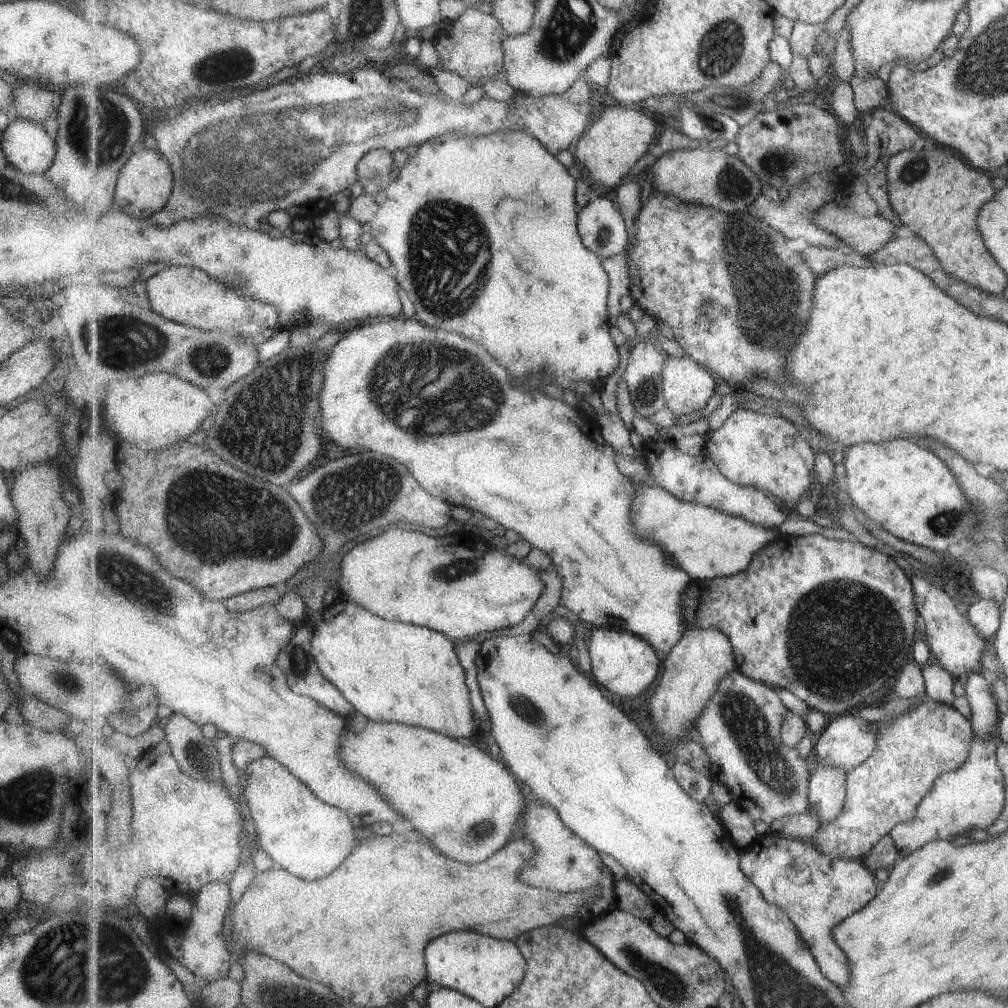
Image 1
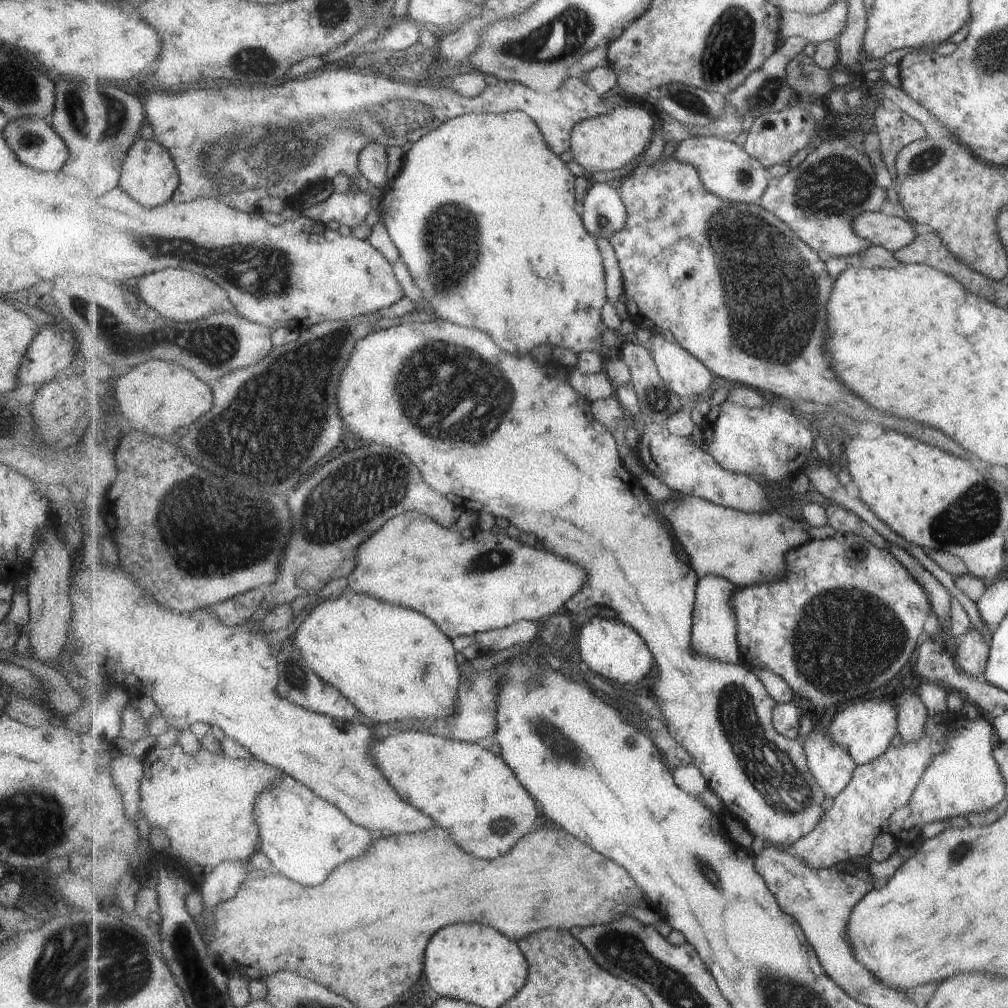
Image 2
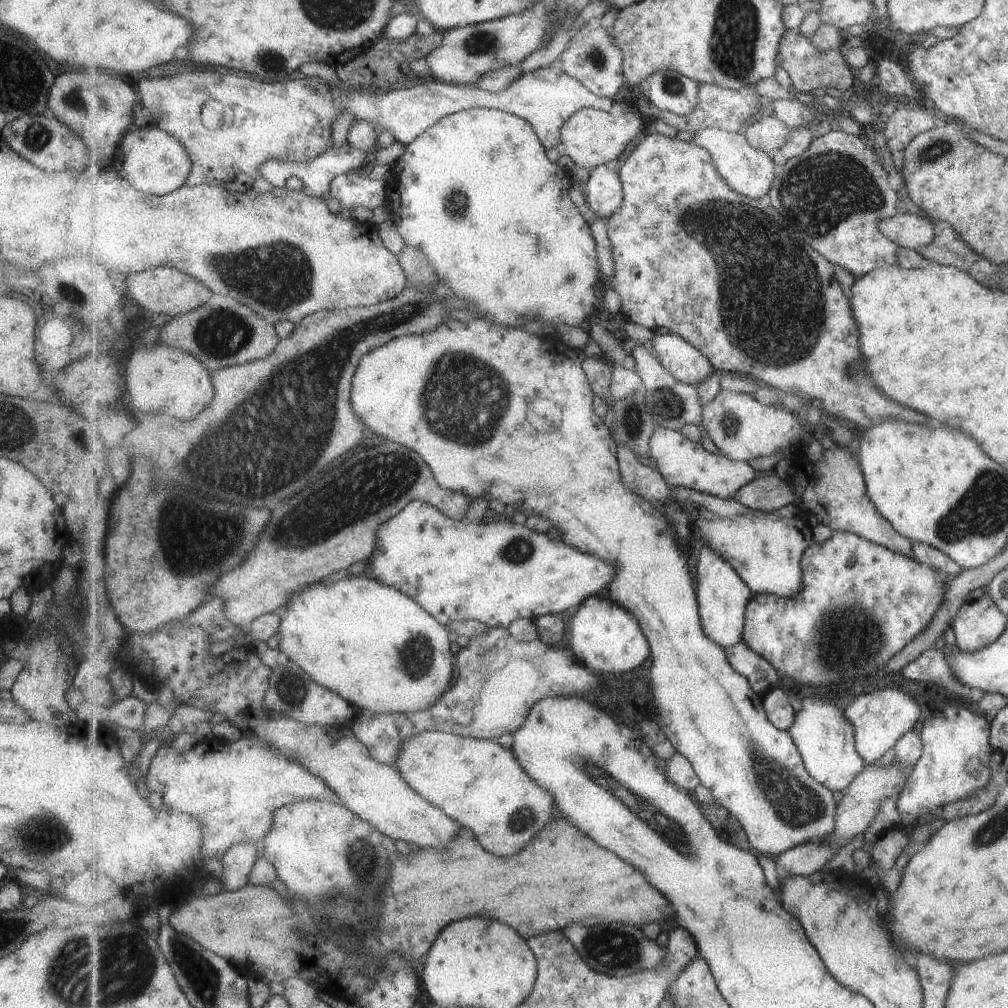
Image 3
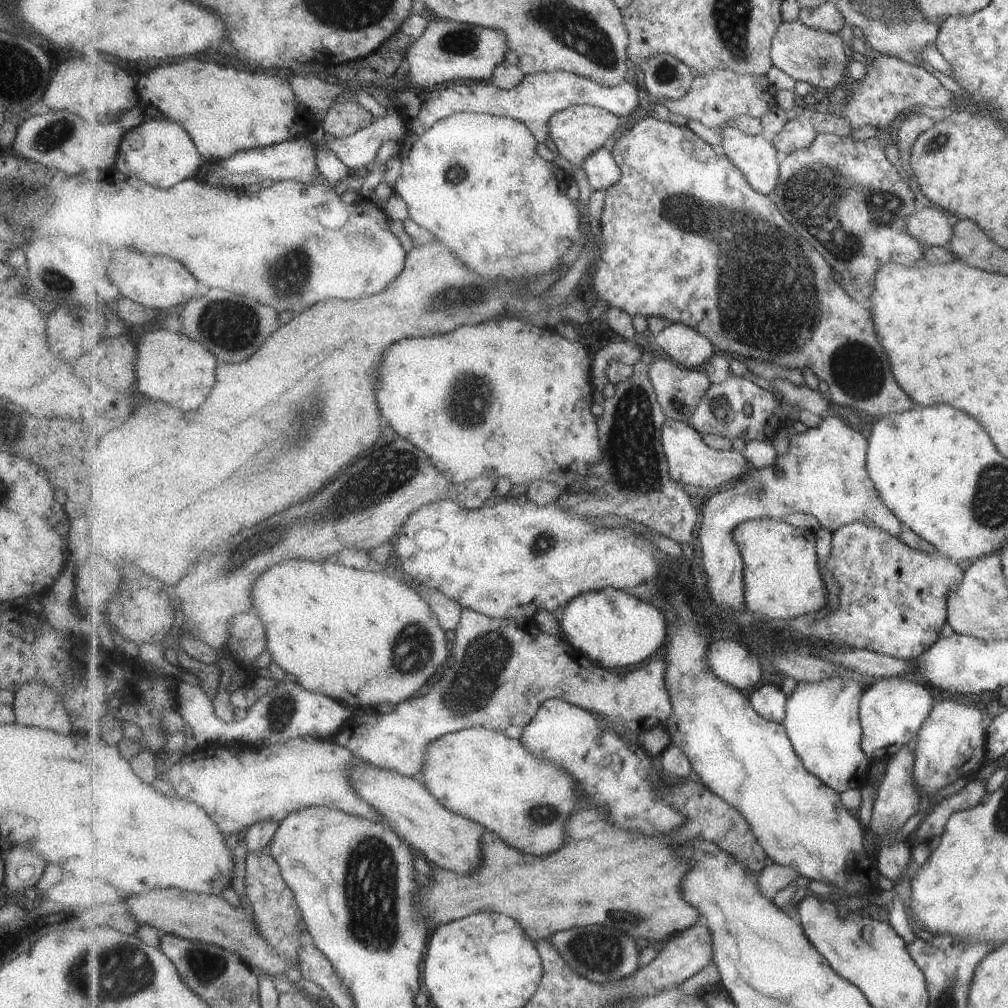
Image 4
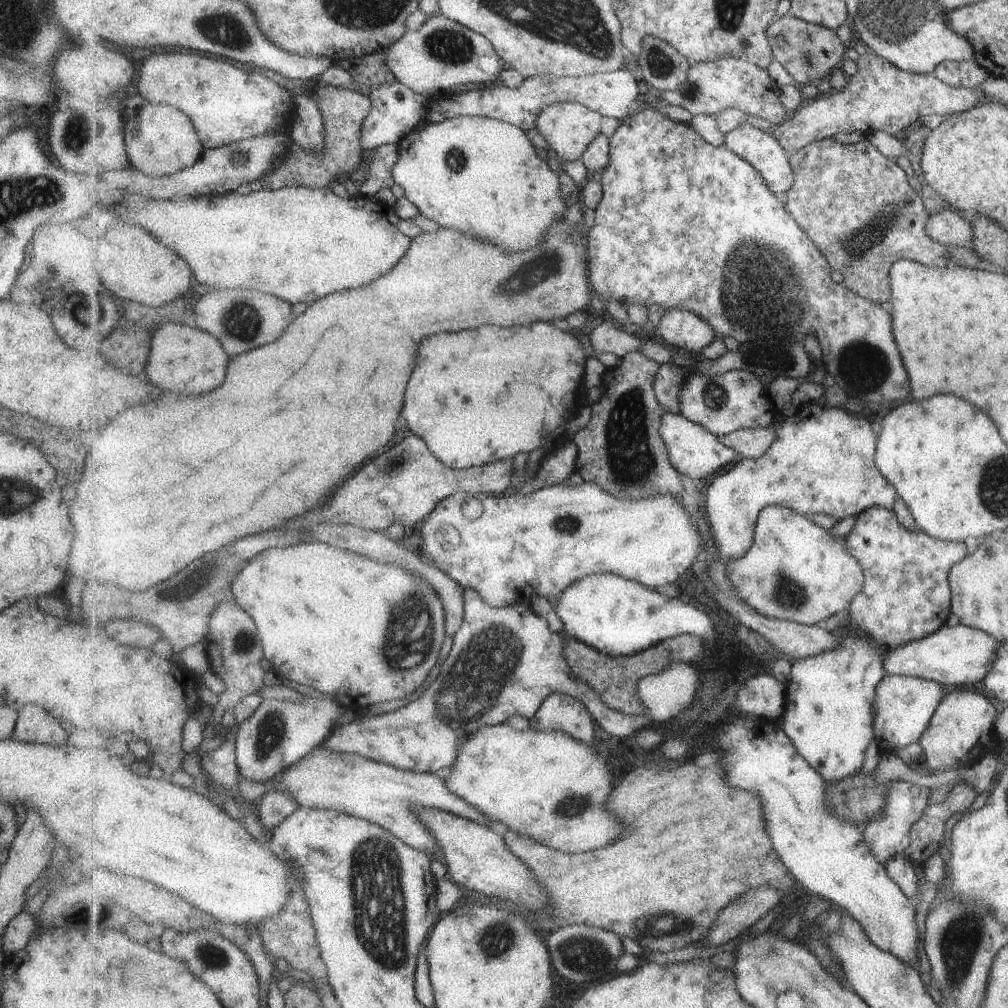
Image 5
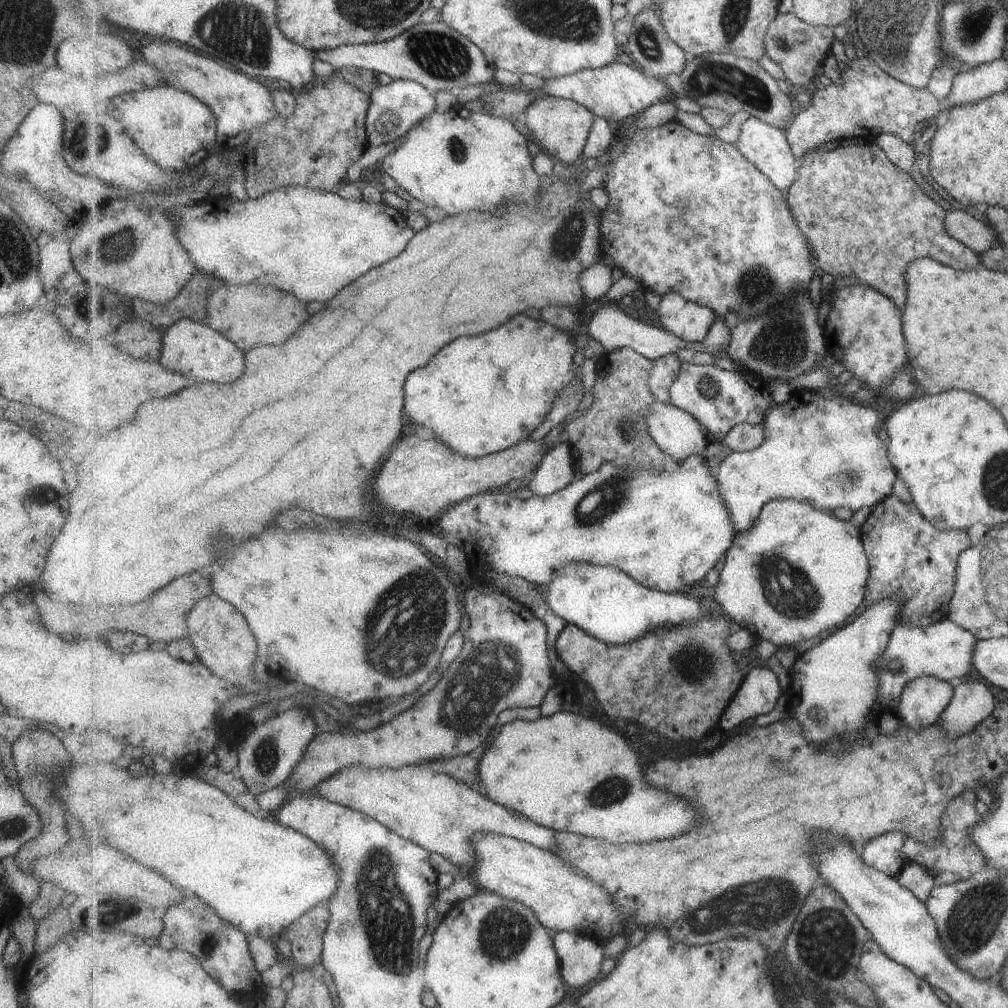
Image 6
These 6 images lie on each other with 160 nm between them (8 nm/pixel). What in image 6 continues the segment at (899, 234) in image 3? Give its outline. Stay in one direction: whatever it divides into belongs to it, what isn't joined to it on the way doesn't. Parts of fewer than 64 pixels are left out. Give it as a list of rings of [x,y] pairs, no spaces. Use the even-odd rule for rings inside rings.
[[[953,208],[944,213],[943,226],[946,234],[975,254],[986,251],[995,242],[989,225],[972,211]]]

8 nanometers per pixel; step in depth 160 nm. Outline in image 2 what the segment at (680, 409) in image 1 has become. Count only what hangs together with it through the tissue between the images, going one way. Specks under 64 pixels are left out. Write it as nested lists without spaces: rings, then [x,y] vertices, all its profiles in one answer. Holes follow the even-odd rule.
[[[657,333],[650,338],[648,347],[659,374],[684,402],[691,396],[707,395],[714,388],[713,372],[681,344],[669,342]]]

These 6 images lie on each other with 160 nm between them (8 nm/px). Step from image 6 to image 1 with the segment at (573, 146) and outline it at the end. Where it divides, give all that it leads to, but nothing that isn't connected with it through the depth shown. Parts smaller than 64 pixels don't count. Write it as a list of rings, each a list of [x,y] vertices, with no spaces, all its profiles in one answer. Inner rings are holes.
[[[641,106],[609,107],[572,149],[575,161],[583,164],[594,179],[607,187],[611,194],[628,178],[631,168],[641,160],[641,156],[648,154],[647,142],[651,144],[653,140],[655,122],[647,114],[643,114],[643,111]]]

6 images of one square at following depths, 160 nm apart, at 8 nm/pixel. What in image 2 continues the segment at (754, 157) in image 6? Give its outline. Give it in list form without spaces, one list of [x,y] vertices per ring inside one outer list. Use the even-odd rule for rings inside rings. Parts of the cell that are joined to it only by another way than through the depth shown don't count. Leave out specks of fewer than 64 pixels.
[[[695,135],[679,143],[673,155],[685,164],[695,164],[695,168],[699,168],[699,176],[703,176],[703,184],[707,184],[707,190],[731,202],[759,204],[773,178],[770,170],[751,156],[744,146],[722,137]]]

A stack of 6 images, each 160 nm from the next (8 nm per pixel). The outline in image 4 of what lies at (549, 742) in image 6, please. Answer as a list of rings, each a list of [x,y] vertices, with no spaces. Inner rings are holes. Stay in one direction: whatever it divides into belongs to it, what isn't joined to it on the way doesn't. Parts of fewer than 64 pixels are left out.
[[[485,728],[478,729],[463,729],[449,735],[442,736],[441,739],[435,739],[429,746],[429,751],[426,752],[426,767],[422,768],[418,779],[426,786],[426,789],[451,812],[457,813],[461,816],[467,817],[481,826],[485,827],[487,831],[498,834],[507,844],[511,844],[513,848],[519,848],[519,852],[527,852],[527,854],[545,854],[545,852],[557,852],[561,848],[561,844],[566,842],[566,824],[569,818],[574,814],[575,810],[580,810],[584,807],[587,801],[583,796],[587,796],[582,792],[581,785],[578,781],[561,766],[556,765],[554,761],[539,760],[535,758],[531,752],[525,750],[523,743],[518,740],[513,740],[504,733],[495,732],[494,730],[485,730]]]

